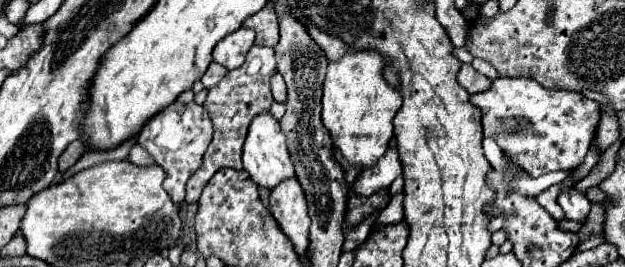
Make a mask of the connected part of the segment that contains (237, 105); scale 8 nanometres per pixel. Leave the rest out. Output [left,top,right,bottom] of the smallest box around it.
[187,46,277,202]

